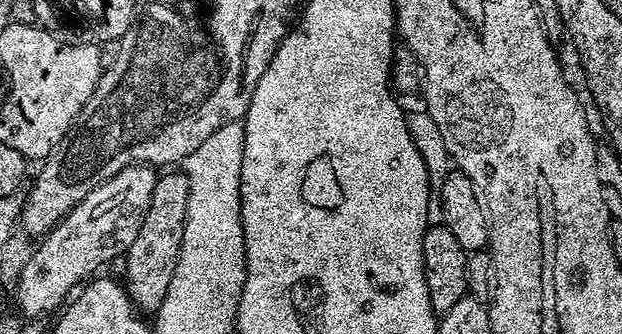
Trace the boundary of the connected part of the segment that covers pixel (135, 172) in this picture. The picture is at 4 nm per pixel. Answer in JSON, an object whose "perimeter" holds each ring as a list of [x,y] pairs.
{"perimeter":[[[150,165],[124,168],[120,173],[116,173],[116,177],[112,177],[101,183],[96,189],[92,189],[92,193],[88,193],[88,197],[80,200],[59,221],[58,225],[44,236],[39,242],[42,244],[29,252],[29,259],[22,271],[17,272],[16,275],[18,278],[18,307],[23,311],[23,316],[44,317],[48,315],[48,311],[55,310],[54,312],[57,312],[67,302],[71,292],[81,288],[95,273],[101,272],[98,270],[105,263],[110,263],[113,259],[121,260],[125,256],[132,241],[136,241],[136,233],[140,233],[140,221],[144,221],[144,213],[148,209],[148,201],[152,201],[152,189],[156,189],[158,176],[159,172]]]}

